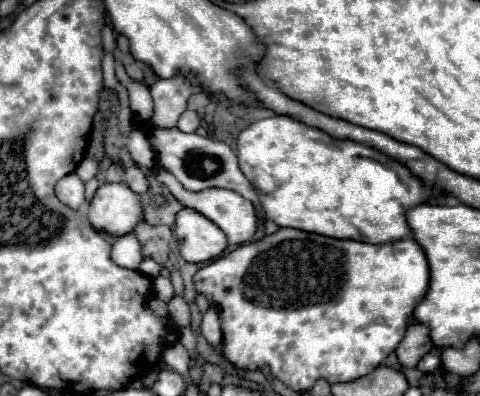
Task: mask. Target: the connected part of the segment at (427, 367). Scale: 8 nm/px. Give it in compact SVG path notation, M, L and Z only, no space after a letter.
M432 350L428 356L424 356L424 360L418 362L418 368L422 372L436 372L440 368L440 352Z

